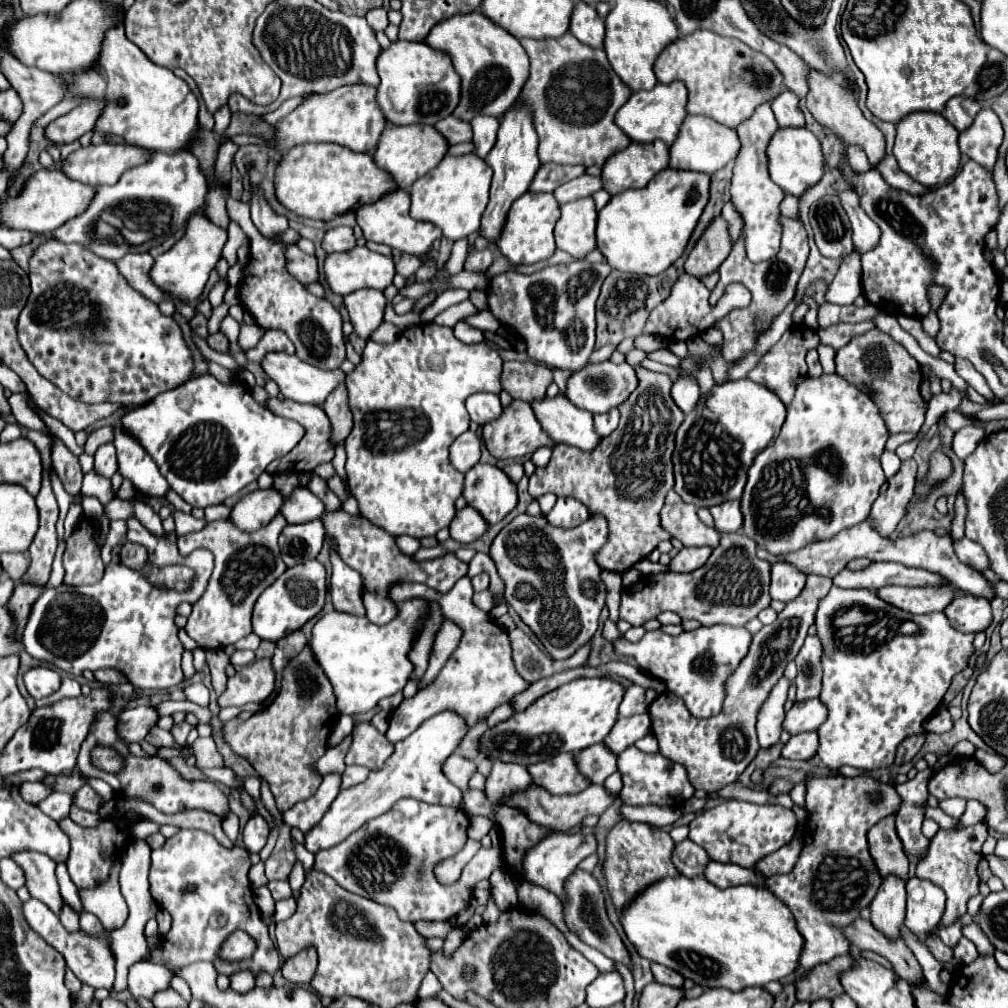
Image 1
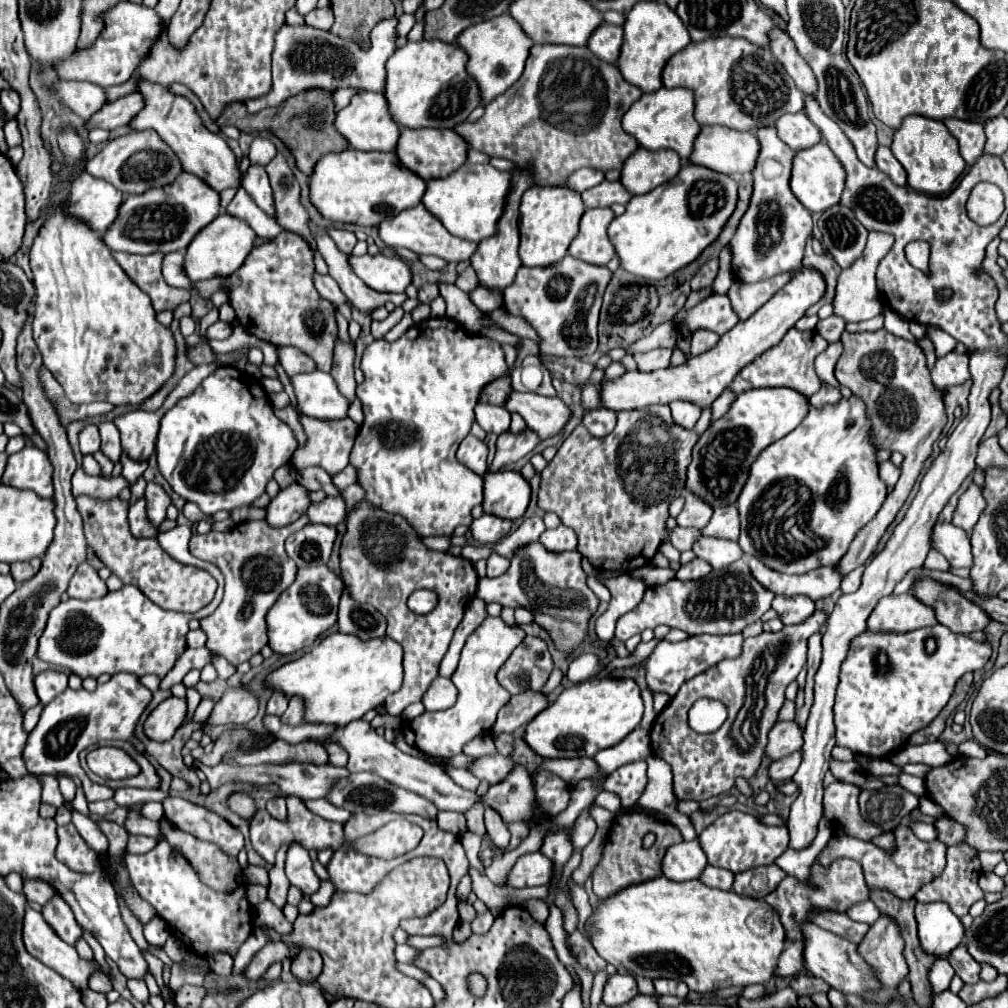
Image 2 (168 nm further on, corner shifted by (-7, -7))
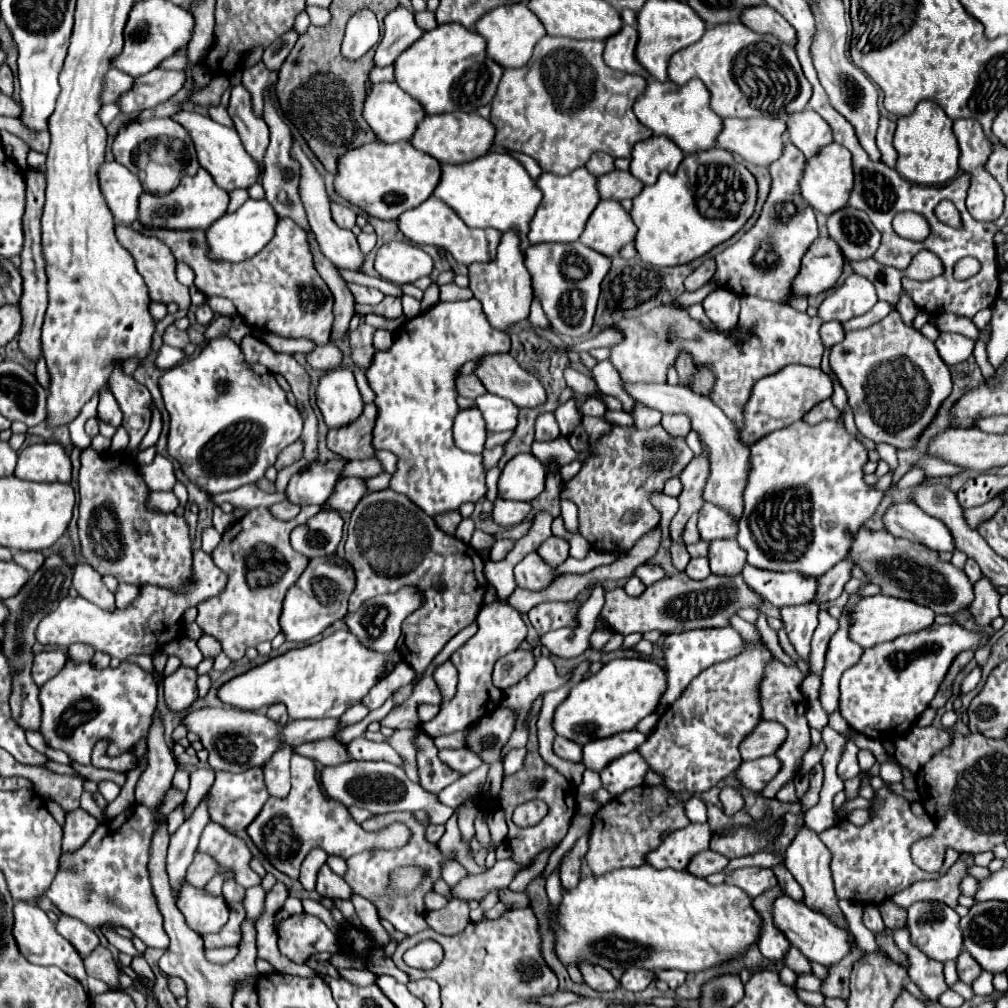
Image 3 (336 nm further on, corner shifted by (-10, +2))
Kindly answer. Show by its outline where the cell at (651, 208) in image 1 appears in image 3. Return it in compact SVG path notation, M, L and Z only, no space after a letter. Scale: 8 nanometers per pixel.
M711 148L699 154L689 154L679 164L675 174L663 172L659 180L651 186L645 186L643 192L633 198L631 218L637 226L635 248L639 258L653 266L679 266L689 264L695 258L701 258L715 246L723 244L731 236L735 236L745 222L753 216L757 204L757 180L755 176L735 160L735 156L723 148Z

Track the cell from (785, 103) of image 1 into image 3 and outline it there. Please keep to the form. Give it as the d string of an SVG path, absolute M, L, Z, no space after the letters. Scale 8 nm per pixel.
M811 108L791 114L787 120L787 136L789 140L805 154L805 158L813 158L819 150L833 142L829 124Z

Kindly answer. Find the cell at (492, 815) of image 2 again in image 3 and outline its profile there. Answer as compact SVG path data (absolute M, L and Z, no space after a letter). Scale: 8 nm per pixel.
M499 706L493 714L483 716L479 724L469 726L469 734L465 736L465 748L471 748L481 760L489 766L485 796L495 796L503 778L503 760L501 750L507 744L515 724L515 714L509 708Z

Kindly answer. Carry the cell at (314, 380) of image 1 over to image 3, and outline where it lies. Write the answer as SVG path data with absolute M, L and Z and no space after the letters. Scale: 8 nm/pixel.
M335 368L321 376L317 386L317 404L327 428L343 428L363 412L363 398L349 368Z

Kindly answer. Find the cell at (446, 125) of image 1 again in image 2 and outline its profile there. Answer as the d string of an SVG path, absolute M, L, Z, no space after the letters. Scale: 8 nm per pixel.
M534 45L526 61L524 75L508 89L508 93L496 97L488 111L476 123L460 123L454 127L466 143L490 157L510 159L514 165L532 165L538 185L562 185L568 175L580 167L592 167L600 171L622 169L622 163L638 149L638 141L624 133L622 115L638 101L642 91L624 81L616 65L600 61L588 47L570 45Z

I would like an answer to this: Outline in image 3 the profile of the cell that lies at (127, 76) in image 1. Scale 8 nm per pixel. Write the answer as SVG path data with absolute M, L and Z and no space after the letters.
M177 112L173 118L175 118L175 122L179 122L181 126L185 126L189 130L189 134L195 142L195 148L197 148L199 164L213 176L213 180L219 188L231 192L235 188L249 188L251 184L255 184L259 180L259 176L261 176L259 164L255 164L255 160L251 160L251 156L247 156L235 128L217 124L197 112Z

